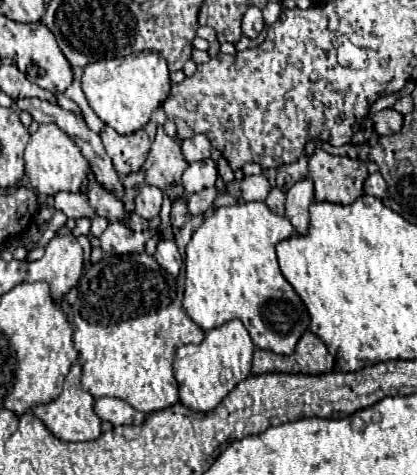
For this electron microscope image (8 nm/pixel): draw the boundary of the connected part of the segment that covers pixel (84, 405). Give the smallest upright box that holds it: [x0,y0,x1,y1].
[33,363,101,441]

